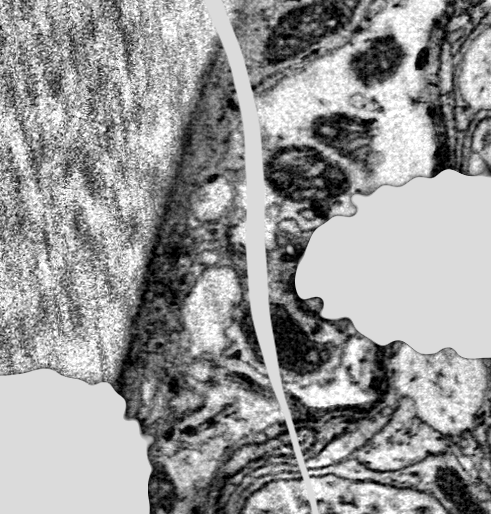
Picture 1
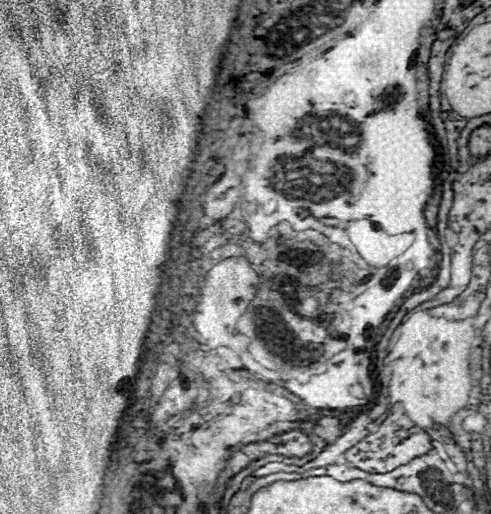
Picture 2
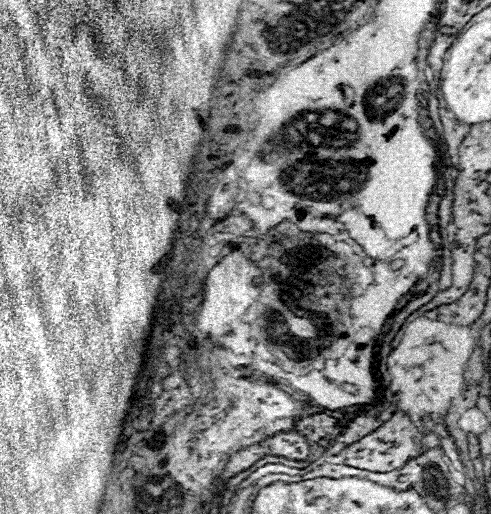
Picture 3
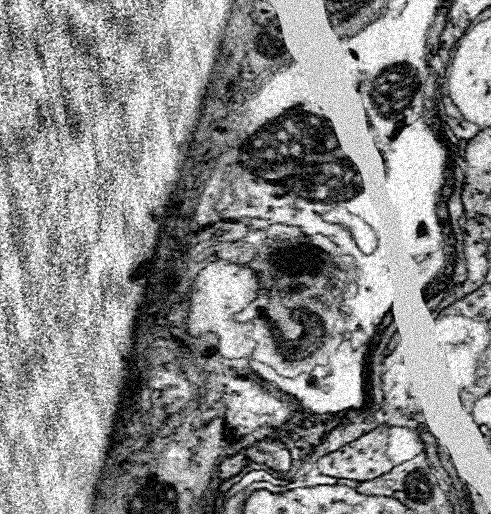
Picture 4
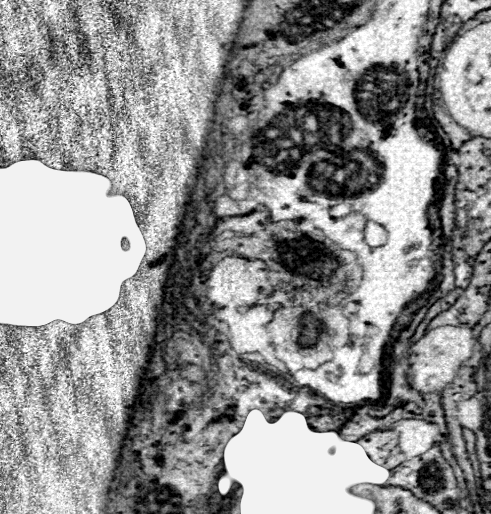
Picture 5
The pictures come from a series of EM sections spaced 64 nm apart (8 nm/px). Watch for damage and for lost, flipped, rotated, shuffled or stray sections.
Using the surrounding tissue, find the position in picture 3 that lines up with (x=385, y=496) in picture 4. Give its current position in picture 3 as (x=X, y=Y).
(x=403, y=488)

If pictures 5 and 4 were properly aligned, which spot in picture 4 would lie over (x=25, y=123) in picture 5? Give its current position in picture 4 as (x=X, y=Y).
(x=12, y=129)

